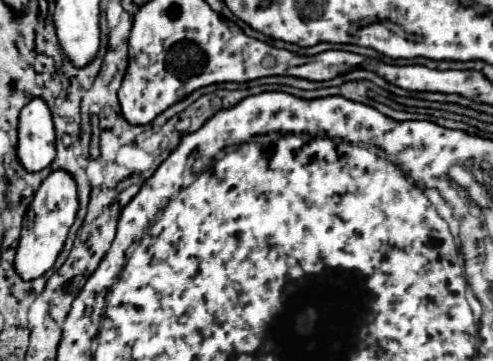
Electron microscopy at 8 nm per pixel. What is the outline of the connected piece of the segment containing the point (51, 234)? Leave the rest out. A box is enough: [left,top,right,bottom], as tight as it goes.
[16,171,78,281]

